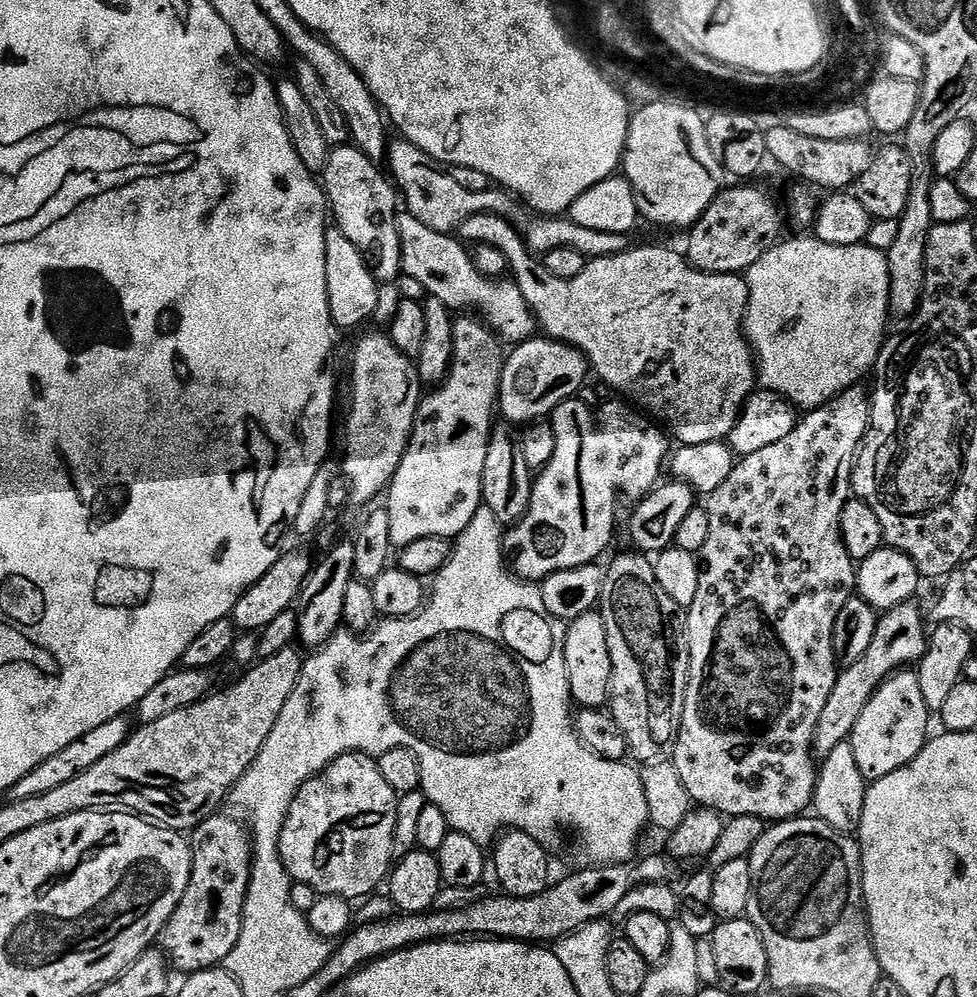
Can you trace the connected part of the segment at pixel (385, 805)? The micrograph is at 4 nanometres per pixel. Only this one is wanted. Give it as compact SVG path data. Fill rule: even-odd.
M343 752L334 762L324 767L320 775L310 778L300 789L290 806L290 814L286 814L286 822L282 826L282 838L278 841L278 851L282 862L286 866L288 875L295 882L306 882L306 886L314 886L314 890L320 896L341 896L349 902L356 902L359 896L368 898L380 883L382 885L389 879L390 869L393 867L392 847L394 846L394 832L396 815L398 814L397 793L391 788L389 782L382 776L377 761L367 752Z

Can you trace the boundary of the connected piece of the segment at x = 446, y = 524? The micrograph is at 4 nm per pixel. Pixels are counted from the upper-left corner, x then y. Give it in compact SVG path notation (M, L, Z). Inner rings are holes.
M488 326L481 327L454 327L452 364L448 367L448 375L444 377L443 384L429 391L432 393L428 392L420 401L408 449L386 492L393 549L403 550L410 546L410 542L431 536L455 538L462 530L466 530L466 526L470 526L470 518L474 518L474 514L482 507L482 470L486 466L488 444L492 441L492 411L494 414L498 408L506 348L492 329Z

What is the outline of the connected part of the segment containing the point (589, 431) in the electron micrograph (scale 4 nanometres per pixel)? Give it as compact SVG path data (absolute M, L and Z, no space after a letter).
M573 398L562 401L552 412L550 423L556 439L554 458L539 469L532 482L524 517L512 529L507 529L502 541L511 571L521 580L543 582L558 570L597 563L601 559L599 556L607 550L616 528L616 492L625 492L632 502L639 502L661 483L660 475L663 472L665 475L670 460L669 437L665 429L637 411L631 403L620 403L624 404L604 404L595 412L580 398Z

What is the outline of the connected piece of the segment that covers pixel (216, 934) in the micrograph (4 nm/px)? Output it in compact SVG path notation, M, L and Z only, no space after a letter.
M213 814L201 822L190 836L192 845L192 877L186 886L186 894L178 902L174 914L166 922L158 937L159 947L165 957L183 974L201 972L207 968L223 965L228 959L230 950L238 942L238 934L242 934L242 918L244 917L244 899L248 893L248 883L252 873L253 841L250 833L235 815L220 816Z

